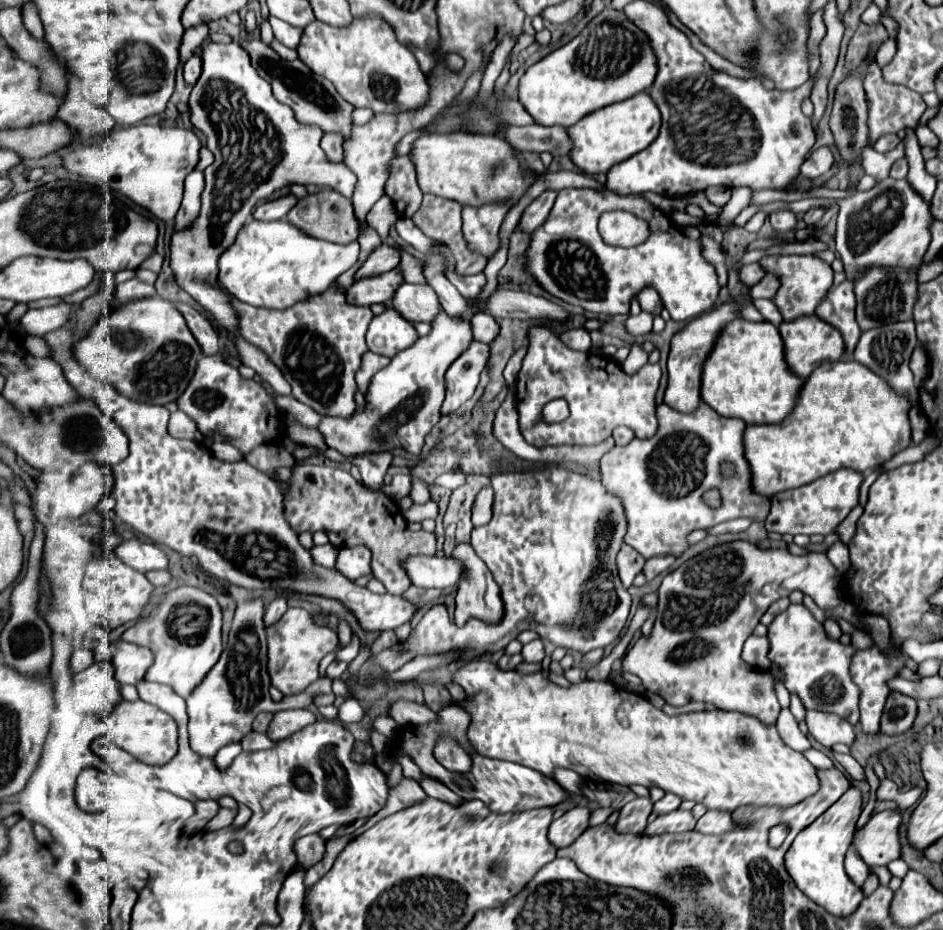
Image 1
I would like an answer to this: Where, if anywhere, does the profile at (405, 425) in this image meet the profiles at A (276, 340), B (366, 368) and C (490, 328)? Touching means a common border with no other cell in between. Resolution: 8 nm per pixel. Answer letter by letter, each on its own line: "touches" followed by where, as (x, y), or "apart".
A: touches (340, 416)
B: touches (374, 375)
C: touches (472, 331)

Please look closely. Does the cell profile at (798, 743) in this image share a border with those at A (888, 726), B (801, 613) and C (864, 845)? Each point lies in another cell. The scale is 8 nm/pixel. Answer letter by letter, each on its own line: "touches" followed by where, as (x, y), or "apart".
A: apart
B: touches (786, 687)
C: apart

